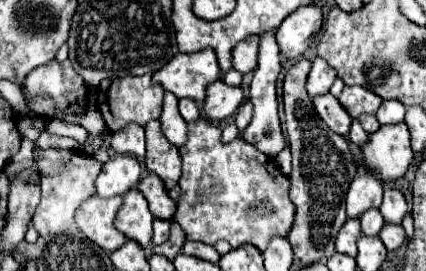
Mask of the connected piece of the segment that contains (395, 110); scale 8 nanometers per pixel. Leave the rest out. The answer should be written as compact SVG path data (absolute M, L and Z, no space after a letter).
M385 100L377 110L379 124L401 124L405 116L405 106L397 100Z

